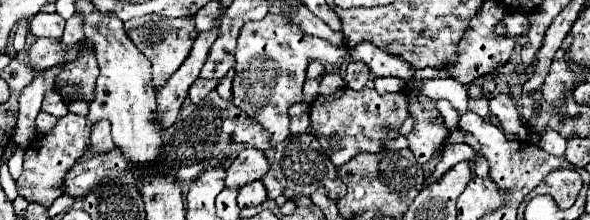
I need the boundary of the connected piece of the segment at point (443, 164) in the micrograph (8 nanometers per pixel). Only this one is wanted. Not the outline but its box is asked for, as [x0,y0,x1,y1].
[426,144,476,184]

